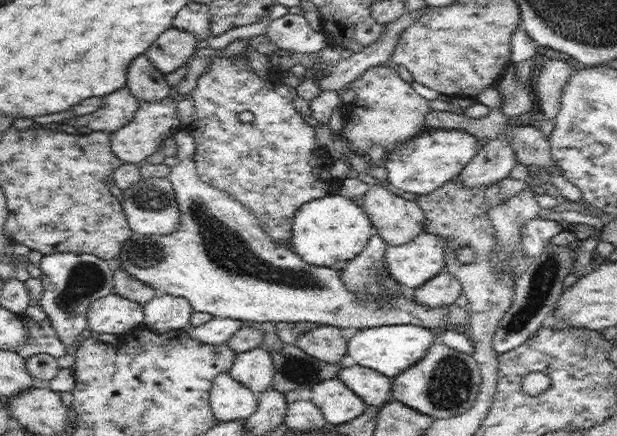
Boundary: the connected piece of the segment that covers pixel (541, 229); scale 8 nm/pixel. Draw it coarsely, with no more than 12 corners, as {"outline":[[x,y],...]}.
{"outline":[[540,218],[521,227],[522,250],[532,259],[546,251],[550,239],[565,231]]}

